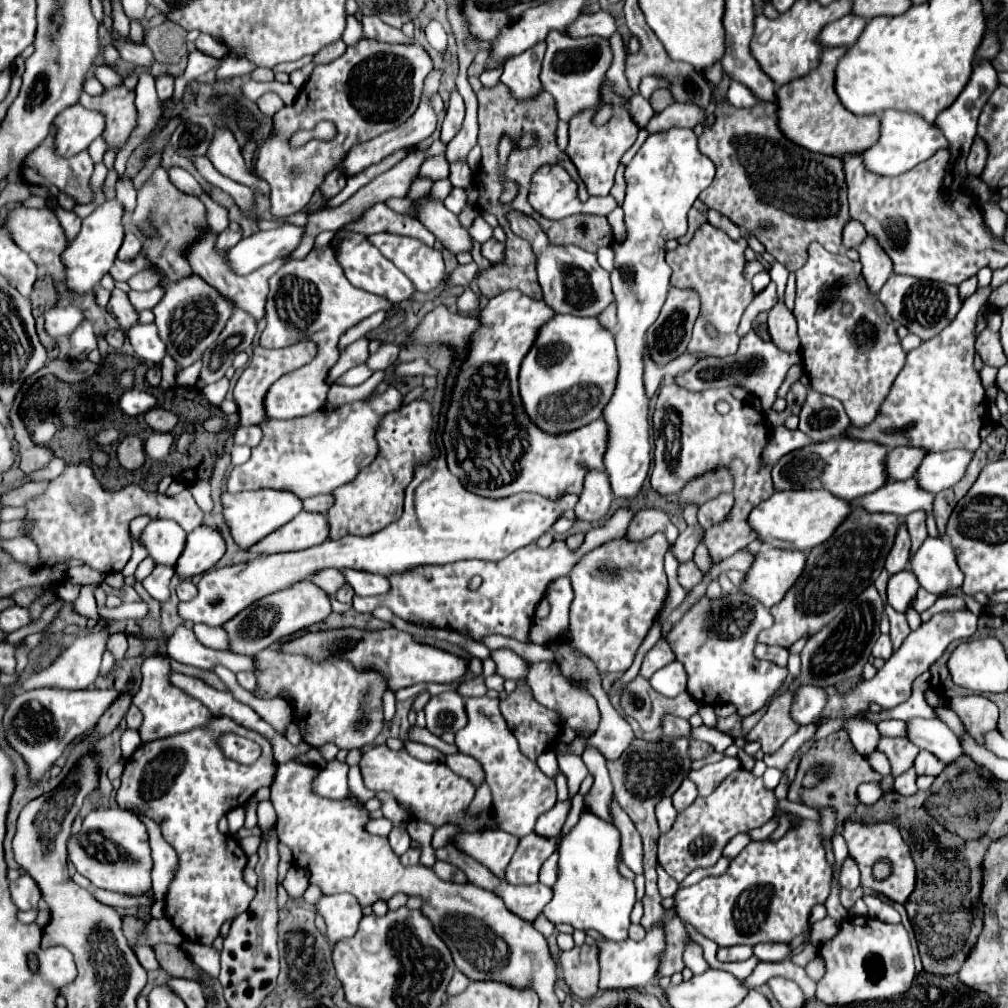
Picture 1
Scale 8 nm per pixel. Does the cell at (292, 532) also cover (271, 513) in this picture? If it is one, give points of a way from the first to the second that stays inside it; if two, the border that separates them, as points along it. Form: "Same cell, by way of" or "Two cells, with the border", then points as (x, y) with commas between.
Two cells, with the border (251, 548), (255, 543), (261, 542), (267, 535), (273, 534), (273, 531), (277, 531), (279, 527), (284, 527), (287, 523), (292, 522), (304, 510)

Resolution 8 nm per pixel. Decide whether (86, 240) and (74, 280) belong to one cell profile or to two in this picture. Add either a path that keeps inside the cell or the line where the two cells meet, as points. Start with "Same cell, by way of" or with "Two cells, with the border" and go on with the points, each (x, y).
Same cell, by way of (96, 253), (89, 264), (84, 279)

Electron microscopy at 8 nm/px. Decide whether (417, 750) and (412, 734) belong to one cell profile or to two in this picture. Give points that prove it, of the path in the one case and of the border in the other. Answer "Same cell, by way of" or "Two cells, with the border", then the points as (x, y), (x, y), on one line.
Two cells, with the border (409, 741), (424, 743), (425, 745), (434, 747), (435, 749), (438, 749), (440, 752), (443, 752), (446, 756)

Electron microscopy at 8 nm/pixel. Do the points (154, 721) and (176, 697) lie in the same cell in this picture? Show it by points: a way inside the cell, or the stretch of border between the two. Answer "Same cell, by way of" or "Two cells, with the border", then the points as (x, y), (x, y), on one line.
Same cell, by way of (160, 717), (170, 705)

